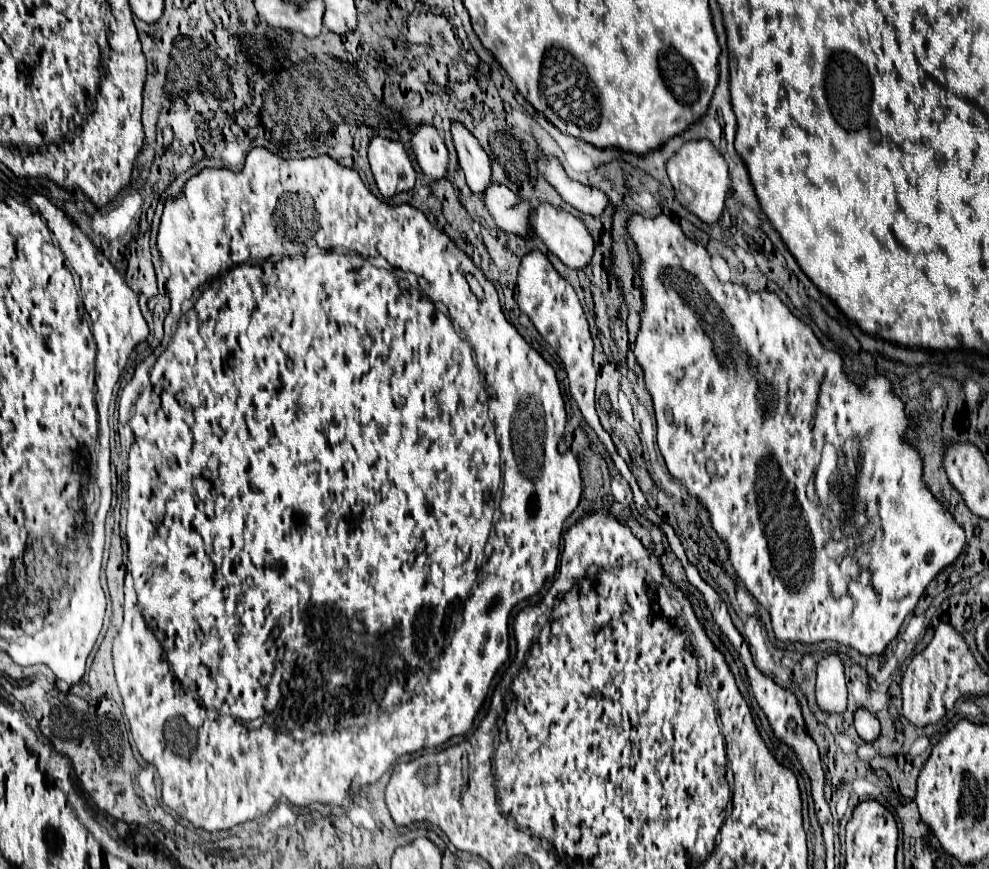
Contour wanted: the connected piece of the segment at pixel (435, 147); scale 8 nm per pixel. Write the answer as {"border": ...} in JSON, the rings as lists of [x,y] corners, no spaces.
{"border":[[[421,125],[413,131],[411,143],[421,171],[431,179],[443,179],[447,175],[449,157],[439,131],[431,125]]]}

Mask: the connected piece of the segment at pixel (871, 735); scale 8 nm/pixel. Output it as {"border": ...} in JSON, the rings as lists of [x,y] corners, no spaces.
{"border":[[[863,707],[855,709],[853,721],[855,721],[855,729],[857,729],[857,733],[859,733],[859,737],[861,737],[863,741],[875,741],[875,739],[881,735],[877,717],[875,717],[871,711],[863,709]]]}

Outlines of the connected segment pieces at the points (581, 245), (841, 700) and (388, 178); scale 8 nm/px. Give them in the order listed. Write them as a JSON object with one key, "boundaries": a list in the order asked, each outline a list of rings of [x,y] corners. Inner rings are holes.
{"boundaries":[[[[541,203],[535,209],[535,213],[531,213],[531,227],[533,227],[535,235],[547,245],[547,249],[553,255],[557,255],[571,269],[583,269],[595,253],[595,241],[589,233],[589,229],[587,229],[587,225],[579,217],[575,217],[567,211],[555,209],[553,205],[543,205]]],[[[837,653],[823,655],[817,663],[817,679],[815,693],[817,703],[825,713],[843,713],[847,709],[847,687],[843,661]]],[[[373,137],[369,141],[369,163],[383,197],[409,191],[415,185],[415,169],[399,141]]]]}

